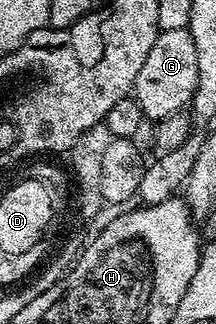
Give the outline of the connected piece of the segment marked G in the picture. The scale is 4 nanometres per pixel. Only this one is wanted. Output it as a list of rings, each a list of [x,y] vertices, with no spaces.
[[[190,27],[163,30],[160,31],[157,42],[153,42],[141,71],[137,73],[133,98],[141,106],[144,117],[154,122],[174,112],[184,111],[194,101],[198,81],[197,46],[193,42]]]

